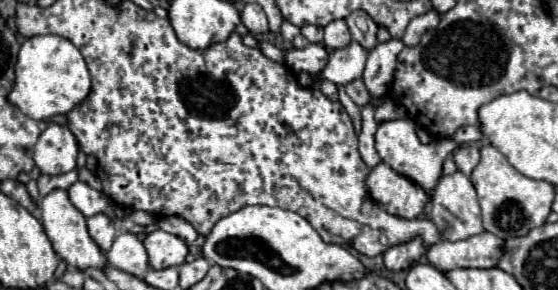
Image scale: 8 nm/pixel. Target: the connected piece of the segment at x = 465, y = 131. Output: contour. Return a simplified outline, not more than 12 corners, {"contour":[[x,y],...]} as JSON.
{"contour":[[461,127],[455,135],[459,143],[483,139],[479,127]]}

